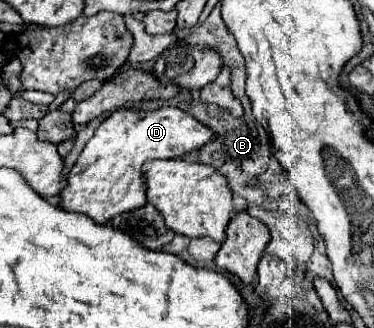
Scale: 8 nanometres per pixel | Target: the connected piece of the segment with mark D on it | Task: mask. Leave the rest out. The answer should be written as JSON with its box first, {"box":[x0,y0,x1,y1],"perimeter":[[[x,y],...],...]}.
{"box":[59,107,213,225],"perimeter":[[[161,107],[157,111],[137,111],[137,109],[117,109],[113,111],[93,133],[93,137],[87,141],[85,149],[77,157],[73,169],[67,173],[67,187],[59,193],[61,207],[65,211],[83,211],[89,215],[95,223],[105,225],[113,217],[133,211],[137,207],[143,207],[147,203],[145,197],[145,181],[141,177],[141,165],[151,159],[175,159],[181,157],[193,149],[201,149],[205,143],[213,139],[213,133],[201,125],[195,117],[189,113],[177,109],[177,107]]]}

